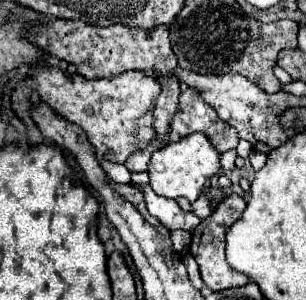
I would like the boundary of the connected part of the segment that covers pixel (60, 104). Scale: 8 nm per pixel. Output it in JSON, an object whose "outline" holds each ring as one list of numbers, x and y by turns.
{"outline":[[49,67,37,69,31,75,31,81,39,97,51,105,55,113,79,125,87,133,89,143,97,151,97,159,125,163,129,155,143,151,143,147,155,139,151,109,155,109,161,85,153,77,147,77,139,71,125,71,123,75,115,77,83,79,81,75,67,75,61,69]]}

